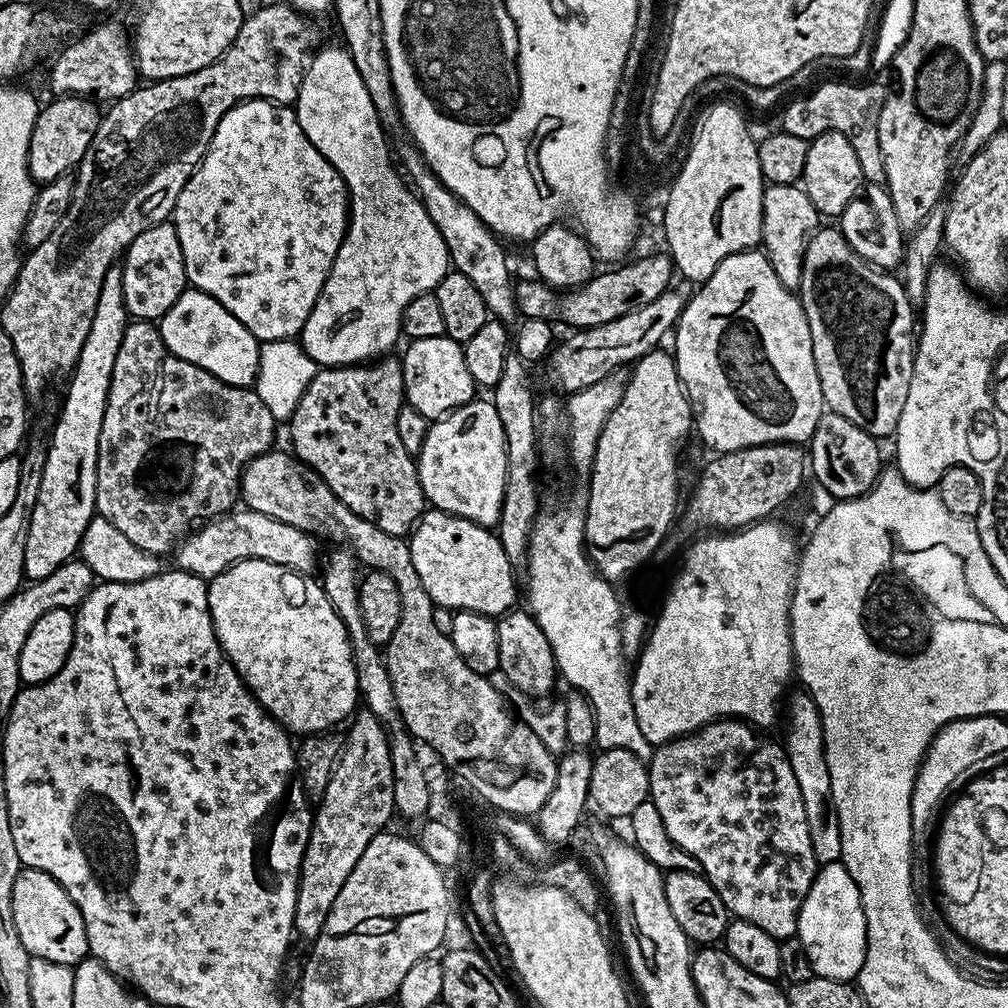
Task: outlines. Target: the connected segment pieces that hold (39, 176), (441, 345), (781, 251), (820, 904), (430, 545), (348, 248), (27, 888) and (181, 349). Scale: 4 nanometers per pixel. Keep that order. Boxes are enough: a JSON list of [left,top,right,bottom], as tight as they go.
[[28,94,101,185],[402,335,478,421],[762,184,818,289],[797,861,868,983],[408,510,518,618],[298,164,450,366],[14,868,89,966],[158,287,261,388]]

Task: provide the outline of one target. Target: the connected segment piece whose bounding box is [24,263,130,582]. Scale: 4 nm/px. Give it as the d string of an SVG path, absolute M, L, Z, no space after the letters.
M114 263L106 270L106 278L102 278L102 294L98 294L98 306L94 306L90 334L86 334L76 367L67 377L68 389L52 428L52 441L46 444L48 453L42 470L42 490L38 490L38 502L32 511L26 538L24 574L32 582L46 578L46 574L54 574L58 566L79 553L82 534L96 512L96 467L102 418L106 414L114 362L122 347L122 334L126 334L130 323L126 298L122 294L123 273L123 267Z

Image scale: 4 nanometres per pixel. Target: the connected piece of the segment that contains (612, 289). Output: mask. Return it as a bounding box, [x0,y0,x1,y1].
[515,254,674,330]

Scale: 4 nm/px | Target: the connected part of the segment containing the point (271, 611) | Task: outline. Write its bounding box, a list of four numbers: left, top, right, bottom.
[208,560,361,734]

